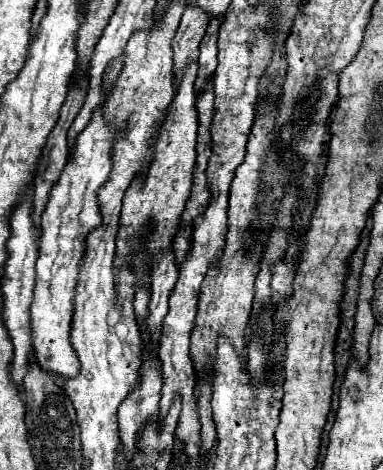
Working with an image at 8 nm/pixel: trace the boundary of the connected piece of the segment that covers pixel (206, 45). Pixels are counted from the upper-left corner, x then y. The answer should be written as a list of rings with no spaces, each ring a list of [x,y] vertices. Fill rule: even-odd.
[[[212,17],[210,25],[206,29],[206,35],[200,43],[200,69],[198,69],[198,77],[196,77],[196,93],[202,91],[208,75],[214,73],[216,69],[216,39],[218,39],[218,29],[222,25],[222,17]]]

